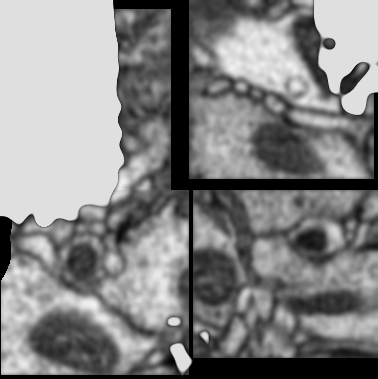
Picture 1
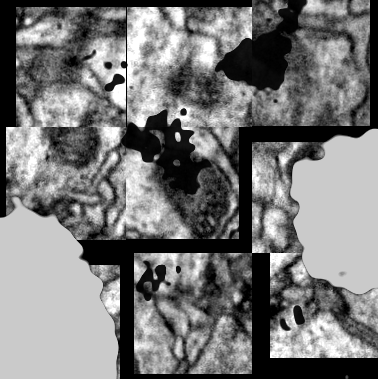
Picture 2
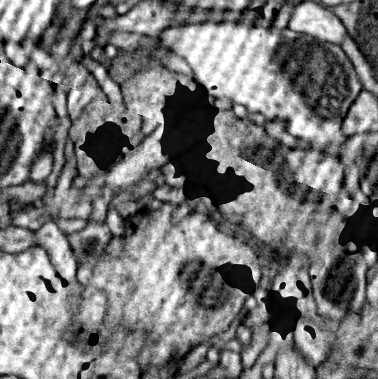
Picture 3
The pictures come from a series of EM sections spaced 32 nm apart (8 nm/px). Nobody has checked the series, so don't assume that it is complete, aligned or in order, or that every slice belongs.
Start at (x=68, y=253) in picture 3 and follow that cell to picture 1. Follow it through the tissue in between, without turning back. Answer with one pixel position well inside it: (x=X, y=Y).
(x=40, y=245)

